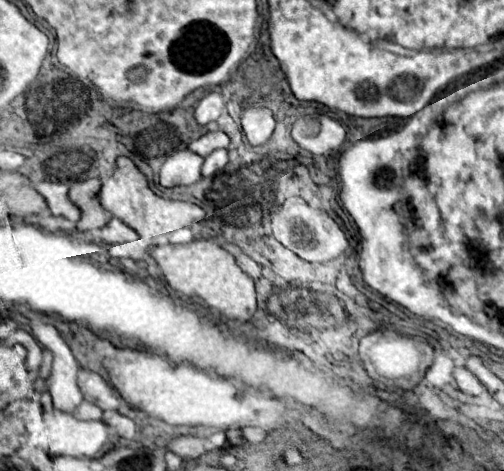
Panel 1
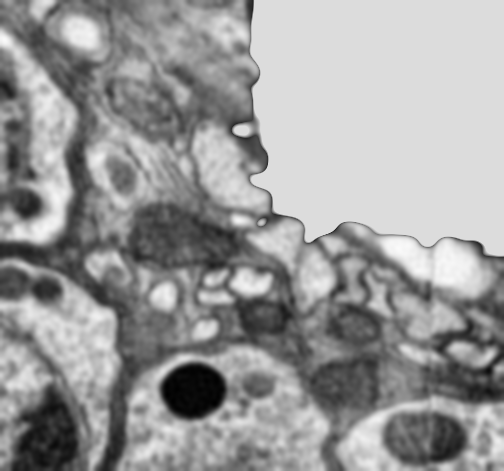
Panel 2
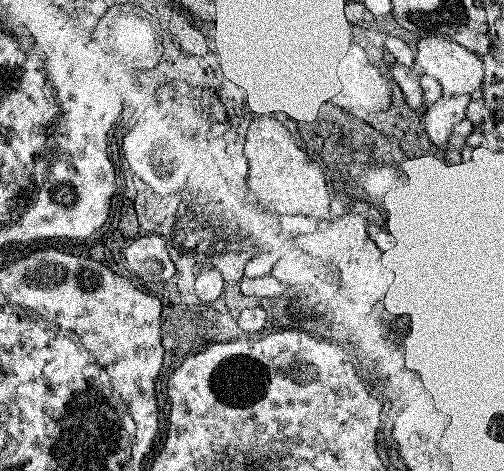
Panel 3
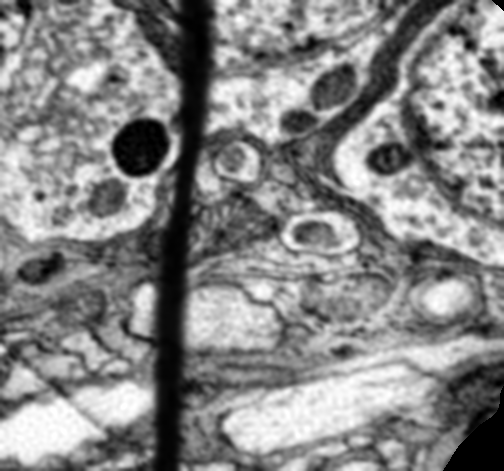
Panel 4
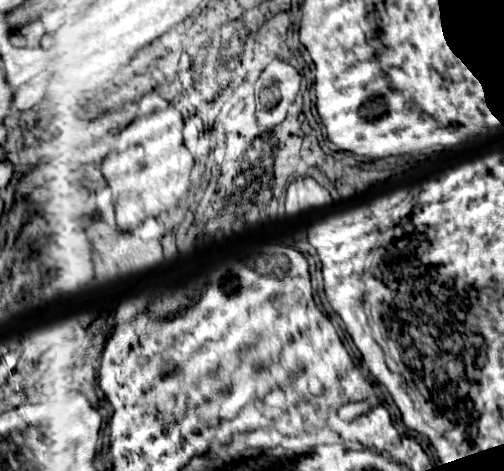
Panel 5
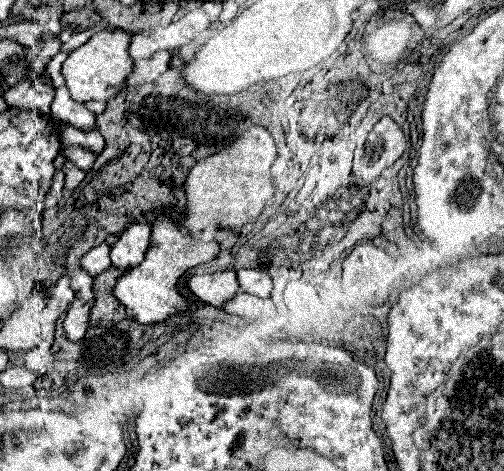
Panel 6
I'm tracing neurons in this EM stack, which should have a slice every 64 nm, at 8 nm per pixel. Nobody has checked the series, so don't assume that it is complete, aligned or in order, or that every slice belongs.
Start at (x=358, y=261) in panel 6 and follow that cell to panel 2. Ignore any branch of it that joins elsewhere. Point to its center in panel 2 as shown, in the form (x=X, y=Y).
(x=105, y=265)

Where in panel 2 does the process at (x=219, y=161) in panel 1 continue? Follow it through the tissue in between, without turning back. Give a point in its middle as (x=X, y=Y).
(x=215, y=278)

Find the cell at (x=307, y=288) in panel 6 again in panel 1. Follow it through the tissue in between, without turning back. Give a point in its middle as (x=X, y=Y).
(x=259, y=122)

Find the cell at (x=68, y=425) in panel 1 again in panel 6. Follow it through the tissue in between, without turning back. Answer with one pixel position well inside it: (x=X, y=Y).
(x=97, y=70)

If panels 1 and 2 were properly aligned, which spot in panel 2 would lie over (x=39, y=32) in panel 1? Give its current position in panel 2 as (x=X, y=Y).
(x=338, y=460)

